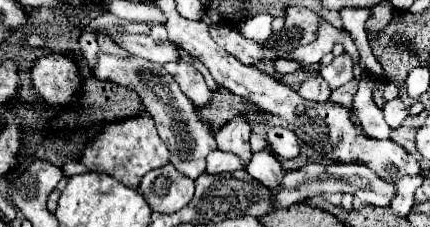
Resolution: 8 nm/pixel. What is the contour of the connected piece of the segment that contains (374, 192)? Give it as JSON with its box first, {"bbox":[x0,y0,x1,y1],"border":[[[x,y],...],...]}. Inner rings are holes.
{"bbox":[278,163,396,209],"border":[[[310,163],[298,171],[286,171],[282,179],[282,193],[278,193],[278,209],[290,207],[294,203],[304,201],[306,197],[312,195],[332,195],[332,193],[352,193],[358,197],[362,203],[376,205],[376,207],[388,207],[390,201],[396,195],[396,185],[386,183],[382,177],[378,177],[374,171],[370,171],[364,165],[320,165],[320,163]]]}

